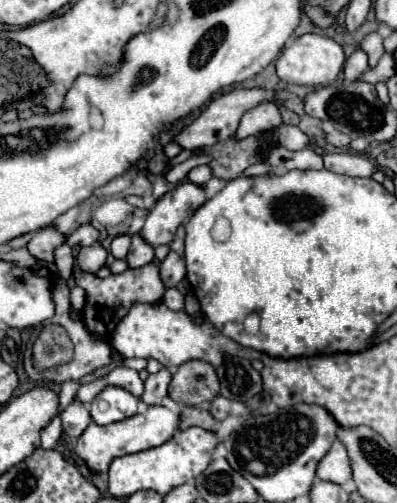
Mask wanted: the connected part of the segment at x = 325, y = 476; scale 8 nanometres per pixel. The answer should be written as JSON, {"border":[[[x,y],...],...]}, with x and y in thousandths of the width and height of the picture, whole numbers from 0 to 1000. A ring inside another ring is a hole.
{"border":[[[841,877],[826,901],[806,913],[796,948],[811,956],[836,956],[836,960],[872,960],[882,952],[882,917],[856,877]]]}

